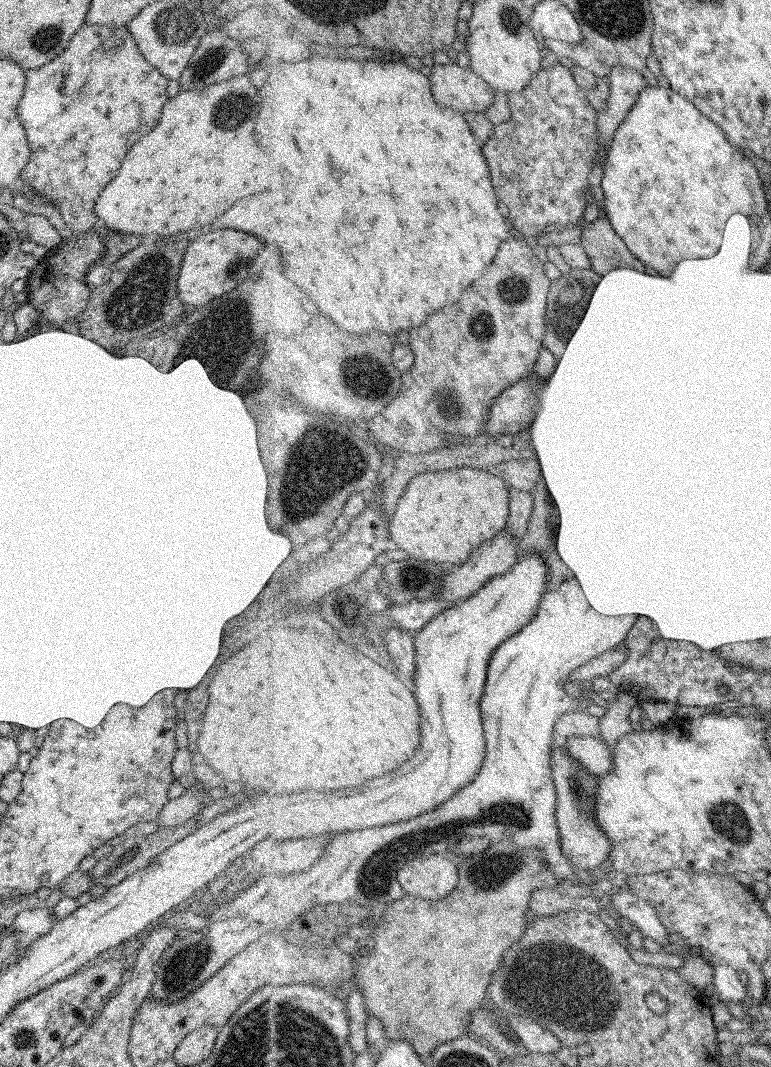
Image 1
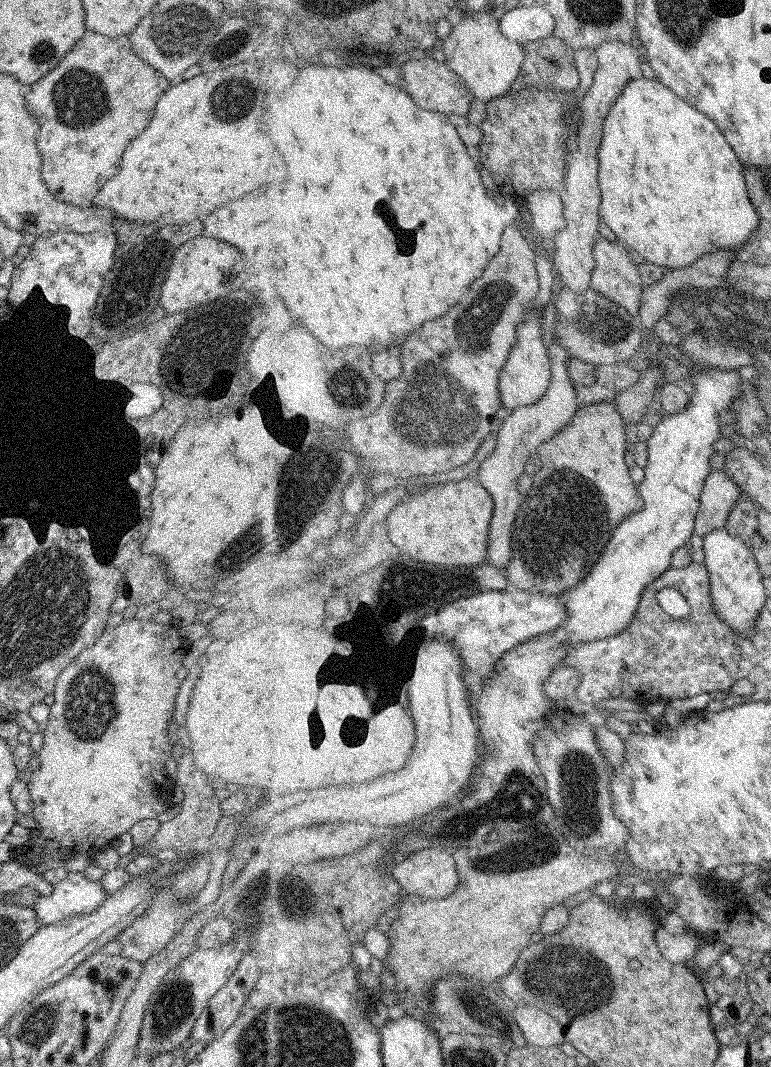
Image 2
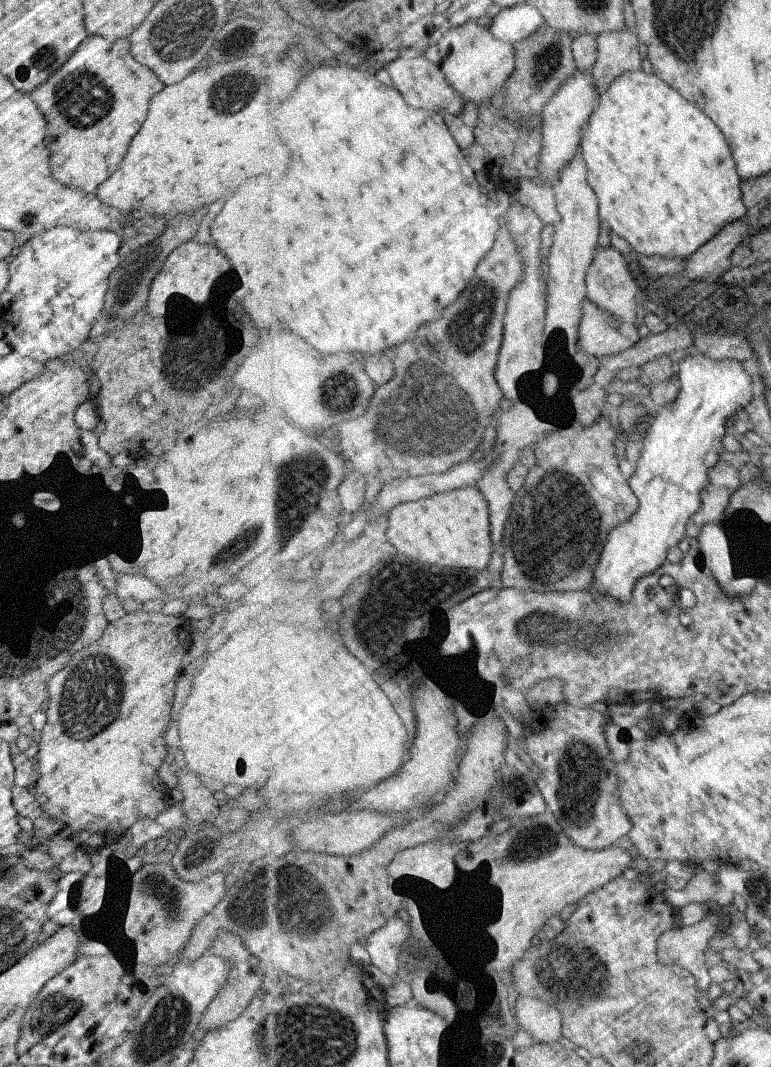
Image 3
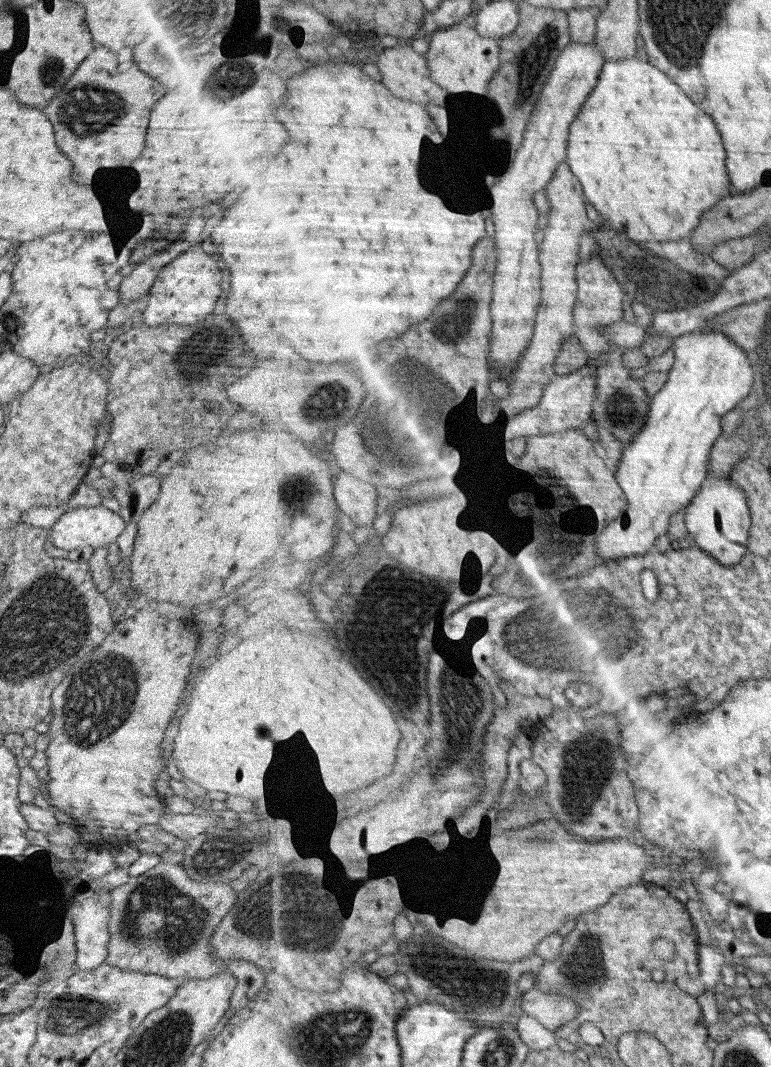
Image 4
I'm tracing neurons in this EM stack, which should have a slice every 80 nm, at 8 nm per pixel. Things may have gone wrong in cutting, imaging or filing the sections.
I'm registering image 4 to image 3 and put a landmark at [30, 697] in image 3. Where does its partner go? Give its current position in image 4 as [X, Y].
[35, 704]

